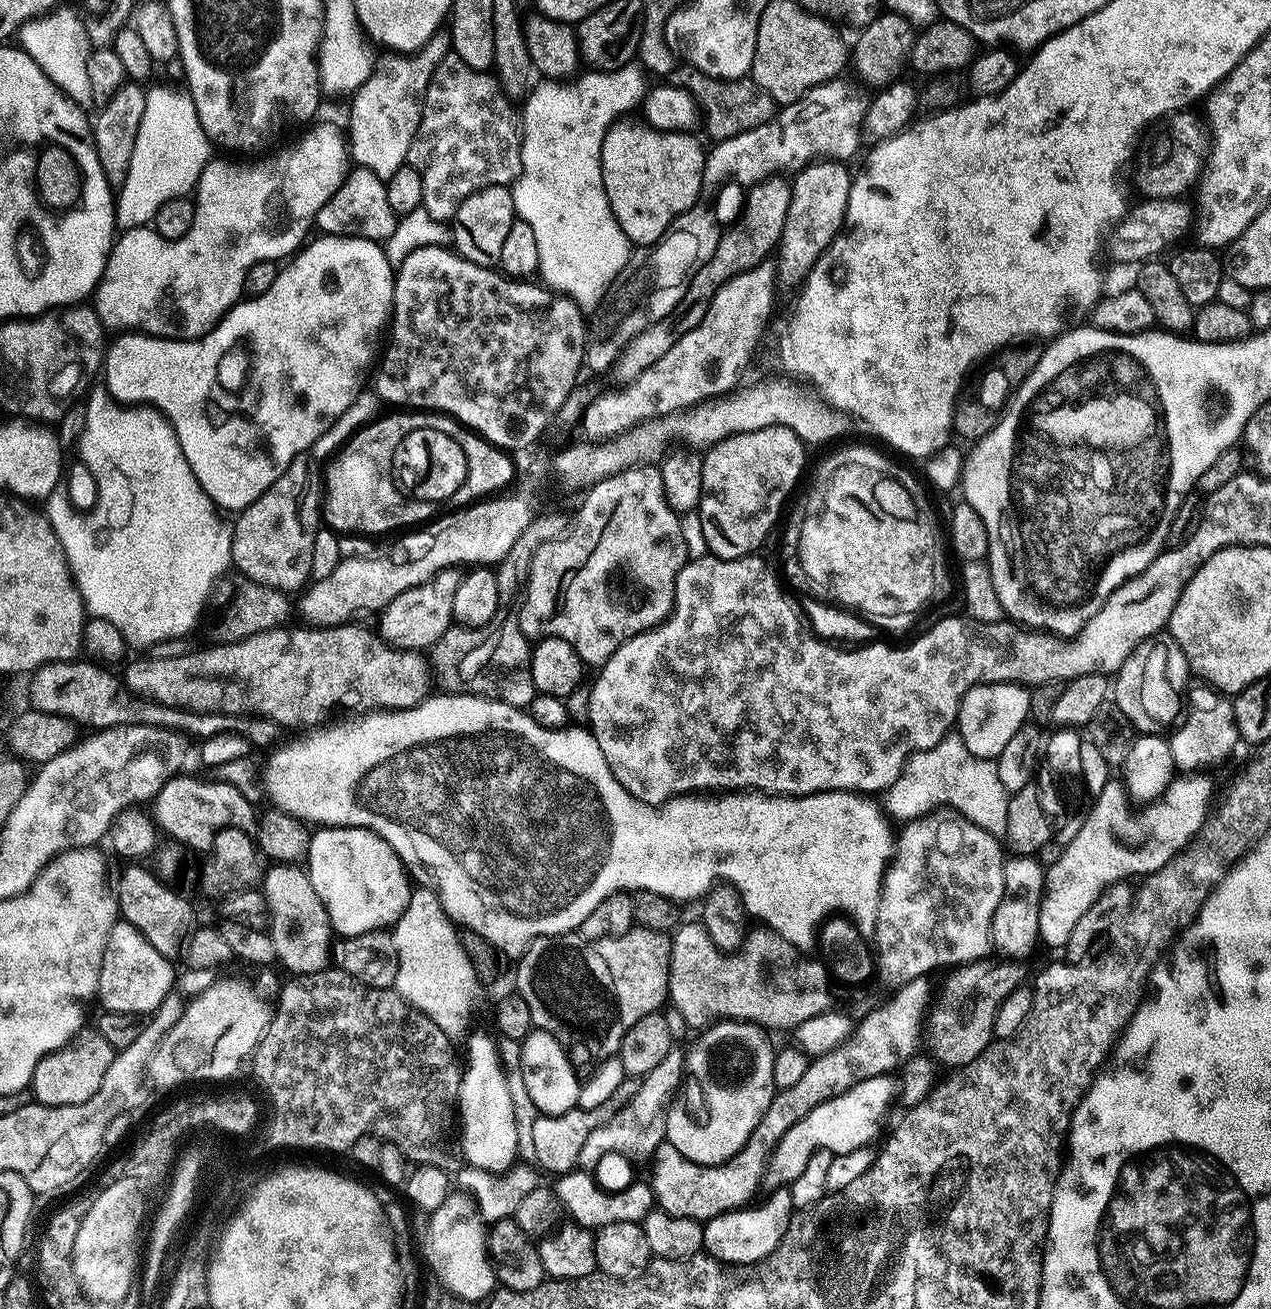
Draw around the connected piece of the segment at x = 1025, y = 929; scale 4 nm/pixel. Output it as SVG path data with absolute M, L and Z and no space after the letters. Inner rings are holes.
M1009 855L1004 862L1004 897L992 919L992 946L1001 957L1023 961L1041 943L1038 914L1044 897L1045 865L1031 856Z

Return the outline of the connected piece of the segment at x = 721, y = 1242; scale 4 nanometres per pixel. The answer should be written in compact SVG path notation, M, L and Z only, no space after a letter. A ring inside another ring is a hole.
M781 1186L767 1194L769 1196L761 1204L753 1203L707 1221L704 1224L703 1251L720 1261L721 1265L759 1264L762 1258L769 1256L778 1242L784 1240L786 1230L792 1223L794 1209L792 1193L787 1187Z

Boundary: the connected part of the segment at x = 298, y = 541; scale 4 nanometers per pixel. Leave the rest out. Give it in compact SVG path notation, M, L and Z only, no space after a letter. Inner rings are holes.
M311 455L296 456L286 470L250 506L235 517L232 563L245 580L289 594L309 583L316 531L322 526L322 468Z

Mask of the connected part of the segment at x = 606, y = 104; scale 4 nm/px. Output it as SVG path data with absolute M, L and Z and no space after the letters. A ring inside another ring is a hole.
M636 62L613 72L588 70L585 73L581 80L575 79L573 82L541 79L527 93L528 101L524 108L522 104L522 170L511 189L517 198L528 196L526 219L534 229L534 238L538 242L539 279L547 287L571 296L581 306L595 306L599 304L613 278L630 264L630 242L622 226L618 226L614 210L610 210L606 186L602 182L602 142L609 128L623 117L620 115L643 101L650 84L644 81L644 68Z

